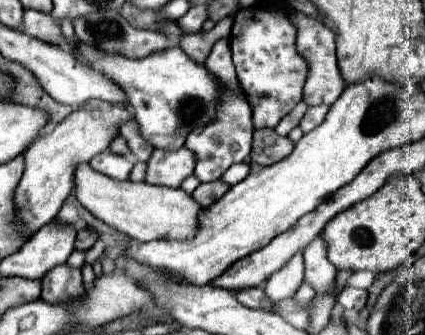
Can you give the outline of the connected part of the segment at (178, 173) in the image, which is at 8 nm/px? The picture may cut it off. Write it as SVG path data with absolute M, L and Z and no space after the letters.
M185 146L179 150L155 150L147 162L145 182L179 188L181 182L193 174L195 160L195 154Z

